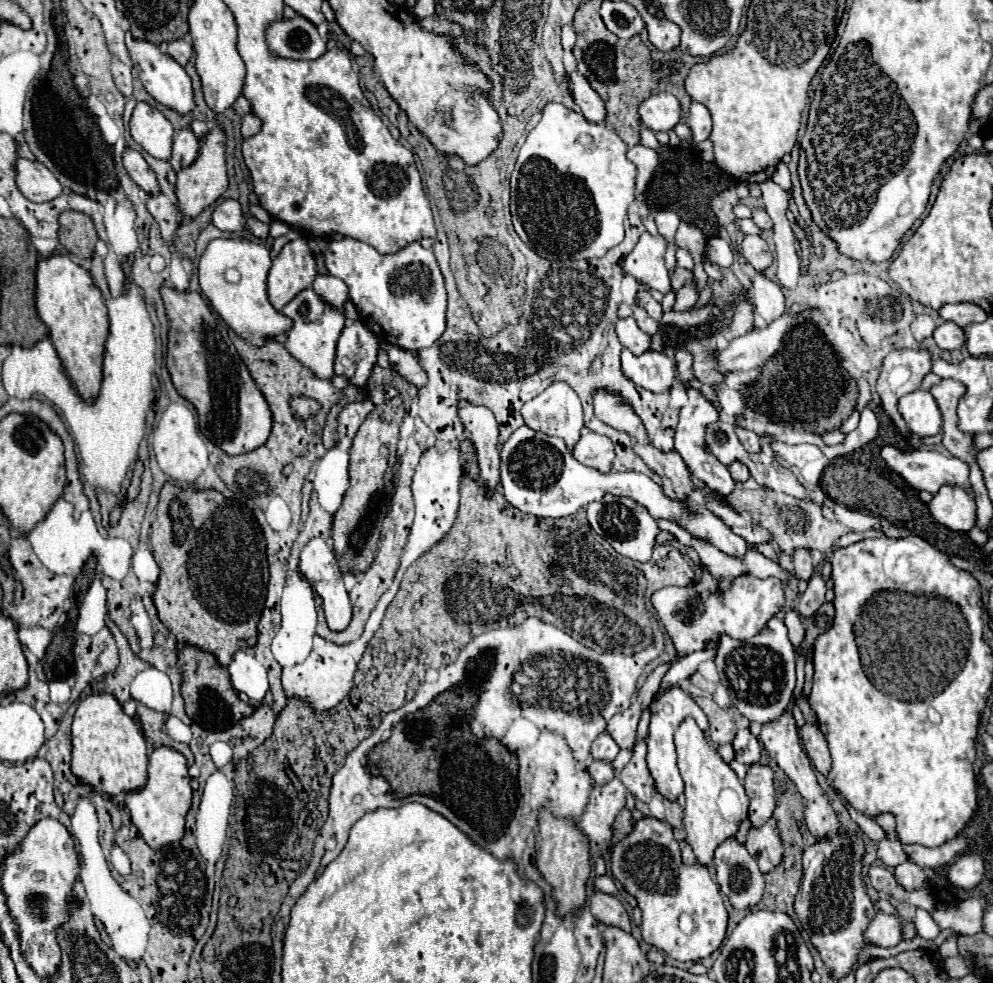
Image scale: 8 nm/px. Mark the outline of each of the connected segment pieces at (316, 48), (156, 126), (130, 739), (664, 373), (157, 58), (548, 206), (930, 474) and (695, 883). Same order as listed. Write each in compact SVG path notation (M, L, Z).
M306 17L272 21L266 29L266 43L276 57L318 59L326 53L326 43Z
M138 103L130 119L130 133L134 141L152 157L170 159L174 127L156 107Z
M92 693L80 701L72 725L72 773L98 793L118 795L146 785L146 737L112 693Z
M624 349L622 351L622 371L636 385L652 393L668 393L678 375L676 361L658 351L648 351L636 357L628 349Z
M126 33L126 45L130 51L130 57L136 61L136 67L140 71L140 81L144 83L146 91L162 105L172 107L178 113L190 113L194 109L194 95L192 95L192 85L190 85L190 77L184 71L184 67L174 61L172 57L168 57L166 49L162 45L156 45L152 41L144 41L144 39L134 39L130 33Z
M548 101L542 113L540 123L530 131L526 143L520 149L512 179L510 179L510 187L512 187L512 223L516 233L520 235L520 239L540 257L544 259L552 259L552 261L568 261L568 259L592 259L592 257L604 257L608 253L608 249L612 249L614 245L618 245L624 239L624 219L626 219L626 211L628 205L634 201L634 181L636 181L636 165L632 165L632 161L628 161L626 157L626 143L616 135L614 129L610 129L604 123L592 123L586 121L582 113L576 113L572 109L566 109L560 103Z
M886 445L882 447L880 451L880 457L884 459L884 463L896 471L898 475L902 475L906 479L906 483L918 491L930 491L932 495L944 485L944 483L950 483L950 485L960 485L968 491L972 491L970 487L970 481L968 481L968 465L962 463L958 457L946 457L938 451L928 451L928 449L912 449L912 451L902 451L894 445Z
M646 817L634 823L634 831L626 835L624 841L616 843L610 851L612 855L612 875L622 883L622 887L636 897L638 907L642 909L642 939L648 945L664 951L668 957L676 961L700 961L712 955L726 937L728 927L728 911L720 895L720 887L712 881L708 867L702 865L684 865L680 859L680 847L674 839L672 827Z

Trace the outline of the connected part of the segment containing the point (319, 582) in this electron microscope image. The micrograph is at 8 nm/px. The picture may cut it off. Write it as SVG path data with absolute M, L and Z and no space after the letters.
M316 537L304 547L304 551L300 555L300 573L312 583L316 593L324 599L324 613L326 613L326 621L328 621L330 629L332 631L346 629L350 619L352 619L352 603L350 603L350 597L348 597L348 591L344 589L342 571L338 567L334 549L328 545L328 541Z

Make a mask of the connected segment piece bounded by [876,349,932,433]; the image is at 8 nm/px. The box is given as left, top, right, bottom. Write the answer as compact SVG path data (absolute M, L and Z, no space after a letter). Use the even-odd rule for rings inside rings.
M900 349L892 351L880 369L876 391L882 399L882 407L900 433L906 433L906 423L898 411L898 399L920 389L926 373L930 373L932 361L928 351Z

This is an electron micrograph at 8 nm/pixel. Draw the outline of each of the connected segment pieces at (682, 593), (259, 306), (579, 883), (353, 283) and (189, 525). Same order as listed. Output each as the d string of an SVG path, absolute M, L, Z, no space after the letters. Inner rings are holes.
M702 565L702 575L688 587L664 587L652 593L652 605L656 609L658 619L664 623L666 635L670 637L670 643L674 645L678 657L690 655L694 651L706 649L708 643L714 643L718 647L720 637L726 633L732 639L748 639L760 633L768 619L772 619L782 607L784 607L784 583L776 577L768 579L758 579L754 575L740 575L734 579L716 579L714 575L708 573L708 569Z
M214 239L198 263L200 289L208 297L212 309L224 323L254 347L266 345L270 339L284 335L292 327L292 319L272 307L266 293L266 277L272 265L270 251L254 241Z
M540 809L536 831L536 867L540 869L542 877L554 887L554 895L558 899L558 915L564 917L568 913L578 913L586 899L584 887L592 865L588 837L576 827L574 821L556 817L548 809Z
M344 237L330 241L326 267L348 285L360 321L366 323L380 341L418 351L434 345L442 337L446 329L446 289L432 249L424 249L414 241L396 253L380 255L374 247Z
M166 483L162 487L160 493L160 503L156 507L156 521L152 523L152 533L150 533L150 547L154 553L154 559L160 567L160 579L158 579L158 587L156 587L156 595L154 595L154 603L158 609L158 617L160 621L176 635L178 643L186 643L186 645L194 645L200 647L204 651L210 651L216 655L216 659L220 661L220 665L228 665L234 657L234 653L238 649L246 649L250 643L248 641L256 641L256 625L260 619L260 613L264 609L264 597L266 597L266 585L268 585L268 561L266 561L266 539L262 535L262 527L258 523L258 519L254 517L252 509L246 507L244 503L236 501L236 499L226 499L222 493L214 491L214 489L202 489L196 491L194 487L190 489L180 489L172 483Z

